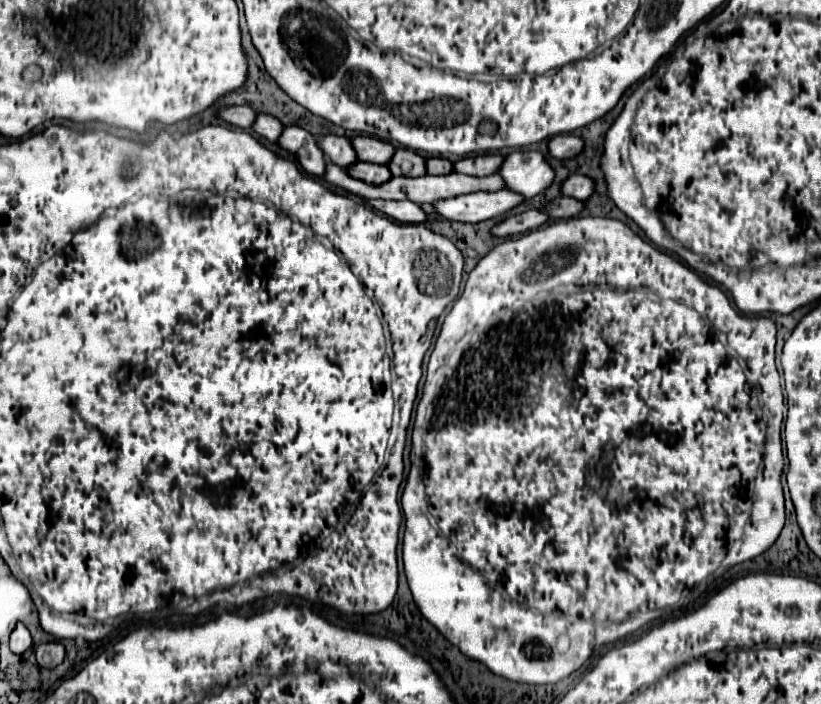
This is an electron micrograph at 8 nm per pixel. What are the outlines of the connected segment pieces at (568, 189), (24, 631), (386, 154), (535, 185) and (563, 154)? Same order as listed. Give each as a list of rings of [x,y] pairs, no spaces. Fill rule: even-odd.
[[[572,174],[560,184],[562,196],[570,196],[576,200],[586,200],[592,194],[592,188],[594,188],[594,182],[582,174]]]
[[[18,622],[10,634],[10,652],[12,654],[24,654],[30,648],[30,644],[32,644],[32,638],[30,638],[28,628],[22,622]]]
[[[356,136],[350,140],[358,160],[362,162],[374,162],[374,164],[386,164],[390,162],[390,156],[394,154],[394,146],[390,142],[372,138],[372,136]]]
[[[522,150],[508,154],[498,174],[502,176],[508,190],[524,198],[532,198],[544,192],[554,180],[554,172],[540,152],[522,152]]]
[[[562,134],[562,136],[554,136],[548,142],[548,152],[552,158],[564,160],[564,158],[572,158],[582,150],[584,142],[572,134]]]

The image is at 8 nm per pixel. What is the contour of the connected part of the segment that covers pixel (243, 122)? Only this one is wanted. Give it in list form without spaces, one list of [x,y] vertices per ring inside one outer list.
[[[228,106],[228,108],[218,110],[218,118],[238,128],[250,128],[256,118],[256,112],[250,106]]]

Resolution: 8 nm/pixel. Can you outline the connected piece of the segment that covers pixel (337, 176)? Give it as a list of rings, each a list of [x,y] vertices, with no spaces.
[[[326,164],[326,174],[322,176],[328,184],[334,184],[334,186],[340,186],[352,194],[358,194],[362,198],[382,198],[382,200],[410,200],[414,204],[424,204],[424,202],[436,202],[436,200],[442,200],[442,198],[452,198],[452,196],[460,196],[460,194],[470,194],[470,192],[494,192],[494,190],[500,190],[504,188],[502,186],[502,180],[500,176],[496,174],[490,174],[486,178],[474,178],[474,176],[466,176],[466,174],[446,174],[446,176],[420,176],[420,178],[390,178],[388,182],[384,184],[366,184],[362,180],[354,180],[352,176],[348,176],[348,172],[336,164]]]

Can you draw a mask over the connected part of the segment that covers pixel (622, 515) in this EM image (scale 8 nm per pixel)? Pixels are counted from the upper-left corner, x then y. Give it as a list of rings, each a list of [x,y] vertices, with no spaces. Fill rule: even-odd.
[[[588,216],[588,218],[553,220],[546,223],[546,226],[543,225],[536,230],[532,230],[532,232],[526,232],[522,236],[510,238],[510,240],[494,246],[476,264],[476,268],[470,272],[462,296],[454,302],[450,314],[444,318],[440,336],[436,340],[434,352],[430,356],[428,382],[424,384],[422,400],[418,402],[418,408],[416,408],[416,420],[414,420],[414,432],[412,432],[412,454],[410,454],[412,470],[410,470],[404,494],[402,494],[402,510],[404,510],[404,516],[406,516],[406,530],[404,530],[404,542],[402,542],[402,558],[404,558],[404,570],[406,570],[406,578],[408,578],[414,602],[418,604],[420,612],[424,614],[424,618],[430,624],[434,624],[450,640],[450,644],[458,646],[462,654],[466,654],[472,660],[482,662],[494,674],[504,676],[504,678],[508,678],[512,682],[554,684],[554,682],[560,682],[562,678],[568,678],[572,672],[576,672],[590,658],[590,654],[593,654],[594,651],[606,645],[613,645],[616,641],[633,634],[650,622],[658,618],[660,619],[666,614],[670,614],[670,612],[672,613],[674,609],[660,608],[676,604],[682,596],[686,596],[688,593],[696,593],[690,592],[690,590],[694,586],[698,586],[708,574],[712,574],[720,566],[722,560],[724,560],[722,565],[725,562],[726,564],[738,564],[738,562],[750,560],[750,558],[766,552],[776,542],[776,538],[778,538],[778,534],[780,534],[780,530],[784,526],[784,494],[782,494],[780,474],[783,473],[785,465],[781,440],[781,426],[785,417],[785,405],[782,387],[780,382],[778,382],[774,346],[776,346],[776,324],[770,318],[742,316],[740,312],[736,312],[732,308],[728,296],[718,286],[704,282],[696,272],[686,268],[682,262],[678,262],[670,254],[660,252],[656,246],[652,246],[650,242],[640,238],[636,232],[632,232],[620,220],[592,218],[592,216]],[[538,272],[554,272],[554,280],[552,282],[556,282],[558,286],[572,284],[572,286],[588,288],[590,292],[574,290],[572,294],[558,294],[558,296],[548,296],[548,294],[530,296],[530,284],[538,284],[538,282],[536,282],[536,278],[528,278],[528,276],[538,276]],[[424,494],[426,494],[426,500],[428,500],[428,512],[436,518],[438,530],[432,528],[428,518],[426,518]]]

